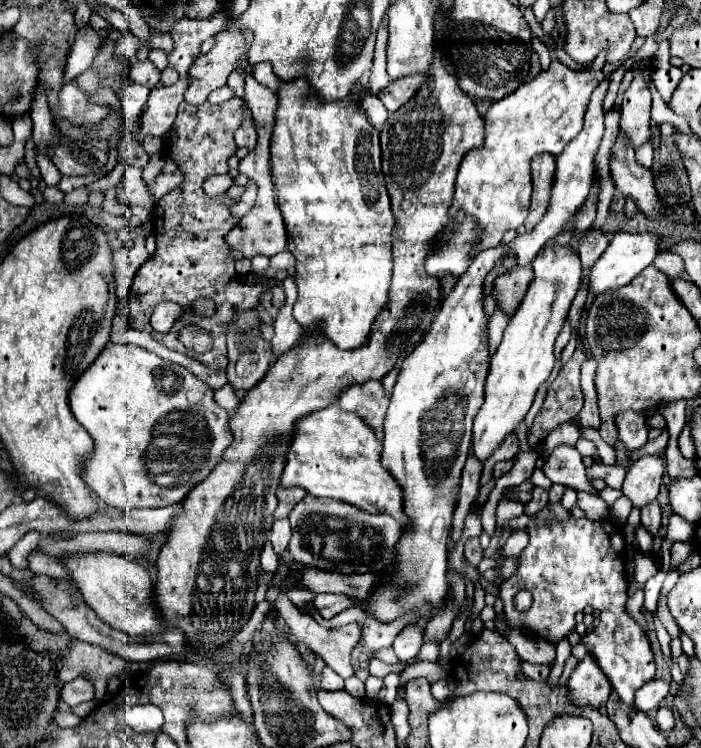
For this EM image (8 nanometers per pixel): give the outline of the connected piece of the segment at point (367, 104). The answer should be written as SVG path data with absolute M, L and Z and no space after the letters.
M371 94L365 95L361 99L361 108L371 125L380 133L388 118L388 111L381 100Z

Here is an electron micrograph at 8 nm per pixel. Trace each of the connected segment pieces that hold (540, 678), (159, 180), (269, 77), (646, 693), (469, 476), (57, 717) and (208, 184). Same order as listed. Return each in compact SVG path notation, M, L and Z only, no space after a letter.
M521 661L521 668L525 672L525 675L537 682L544 682L547 680L553 665L554 662L549 665L536 665Z
M177 170L173 174L159 174L153 184L147 184L147 190L149 190L151 196L153 196L154 205L157 206L163 194L171 192L171 190L177 188L181 182L183 182L183 174Z
M267 62L257 64L257 66L253 68L253 76L255 76L263 86L271 88L273 92L277 92L277 88L279 88L279 78L273 74L271 64L267 64Z
M651 680L651 682L643 684L635 696L635 708L643 710L643 712L655 710L661 704L661 700L669 694L669 688L671 688L671 684L665 680Z
M467 456L467 464L463 468L463 476L461 476L461 488L459 488L459 498L457 498L457 508L453 514L453 530L451 530L451 540L459 540L461 532L463 532L463 522L467 518L467 514L471 512L471 506L477 498L477 490L479 490L479 480L481 480L481 470L483 464L479 464L479 460L475 460L475 456Z
M63 702L63 704L57 706L57 710L55 710L55 714L53 714L53 722L55 722L57 726L79 726L81 718L75 716L75 714L71 712L71 708Z
M229 174L213 175L208 177L203 183L203 190L208 196L221 196L233 186L233 178Z

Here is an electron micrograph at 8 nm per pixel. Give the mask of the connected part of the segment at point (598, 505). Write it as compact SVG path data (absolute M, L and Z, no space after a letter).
M577 492L577 504L581 510L585 510L587 518L593 518L593 520L601 520L601 518L607 518L607 512L605 510L605 504L603 500L587 494L587 492Z

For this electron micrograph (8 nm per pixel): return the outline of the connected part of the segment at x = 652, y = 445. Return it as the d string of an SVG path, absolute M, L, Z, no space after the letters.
M663 428L663 432L661 432L659 438L649 440L649 442L647 442L641 450L637 450L637 452L631 452L631 458L637 460L637 458L641 458L643 454L663 454L665 448L667 448L667 440L669 440L669 432L667 432L667 428Z

